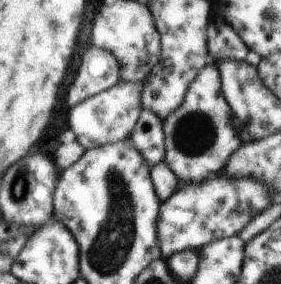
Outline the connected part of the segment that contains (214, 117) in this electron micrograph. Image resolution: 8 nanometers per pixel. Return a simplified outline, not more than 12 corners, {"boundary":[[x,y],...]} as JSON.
{"boundary":[[210,60],[163,122],[176,179],[217,174],[242,144]]}

